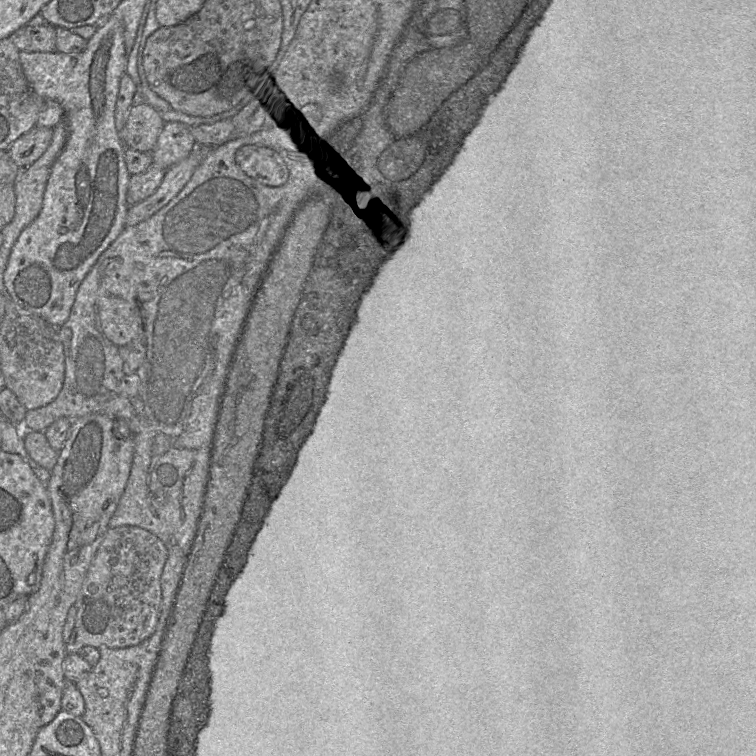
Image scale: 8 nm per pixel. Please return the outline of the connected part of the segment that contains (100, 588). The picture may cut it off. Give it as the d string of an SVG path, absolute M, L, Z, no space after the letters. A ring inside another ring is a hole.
M120 526L108 529L87 571L74 606L77 618L66 644L66 653L76 654L84 646L126 648L140 644L156 630L161 610L161 576L167 559L163 542L151 532L135 527Z

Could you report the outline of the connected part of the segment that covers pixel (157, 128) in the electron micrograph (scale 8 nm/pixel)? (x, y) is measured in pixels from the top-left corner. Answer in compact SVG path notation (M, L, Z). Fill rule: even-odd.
M139 103L131 107L125 126L118 134L126 149L151 153L163 126L163 119L152 106Z

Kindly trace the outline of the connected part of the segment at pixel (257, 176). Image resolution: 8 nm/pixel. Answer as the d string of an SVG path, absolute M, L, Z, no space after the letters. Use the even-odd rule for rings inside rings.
M242 146L235 153L235 162L248 177L265 186L277 187L288 177L281 155L264 146Z

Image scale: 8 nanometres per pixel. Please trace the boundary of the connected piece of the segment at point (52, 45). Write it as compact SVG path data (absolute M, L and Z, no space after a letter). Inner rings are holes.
M48 23L37 26L22 26L14 31L9 39L19 51L45 52L56 51L56 28Z

